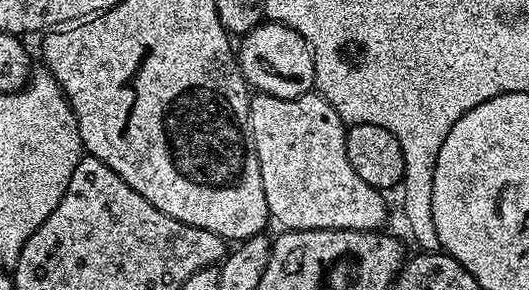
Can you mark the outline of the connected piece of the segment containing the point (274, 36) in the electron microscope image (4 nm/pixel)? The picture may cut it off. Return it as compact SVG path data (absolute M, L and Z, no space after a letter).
M261 22L256 28L245 33L239 42L241 42L238 44L240 73L248 81L249 89L255 90L257 93L265 92L274 98L298 98L313 91L316 75L314 74L312 52L308 49L308 43L285 24Z

